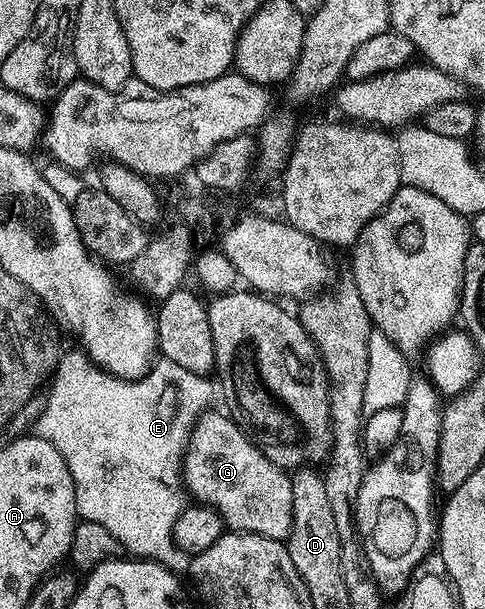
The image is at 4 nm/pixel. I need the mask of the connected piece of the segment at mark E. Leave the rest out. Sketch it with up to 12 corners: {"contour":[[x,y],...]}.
{"contour":[[65,350],[35,434],[76,514],[177,573],[182,464],[213,380]]}

